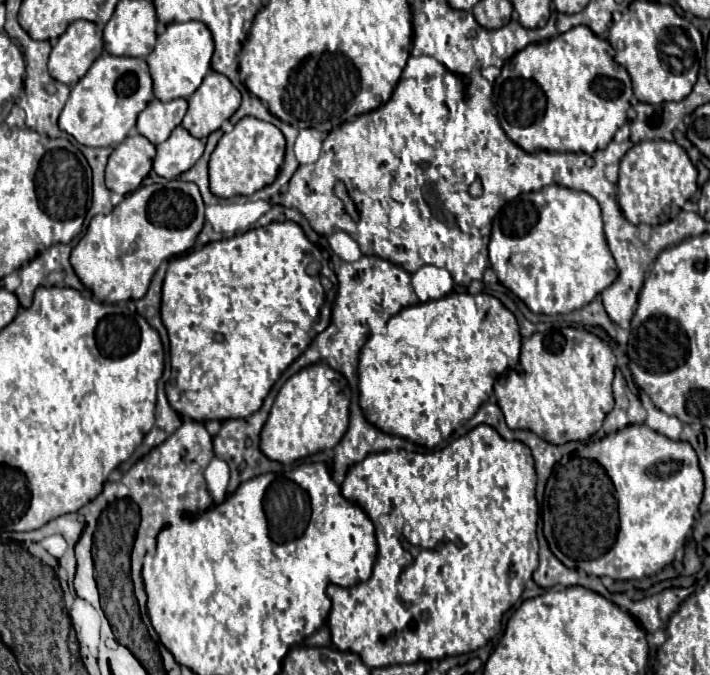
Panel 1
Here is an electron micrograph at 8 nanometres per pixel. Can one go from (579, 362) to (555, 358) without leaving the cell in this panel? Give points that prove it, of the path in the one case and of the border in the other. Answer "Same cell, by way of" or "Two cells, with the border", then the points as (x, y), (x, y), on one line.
Same cell, by way of (567, 358)

